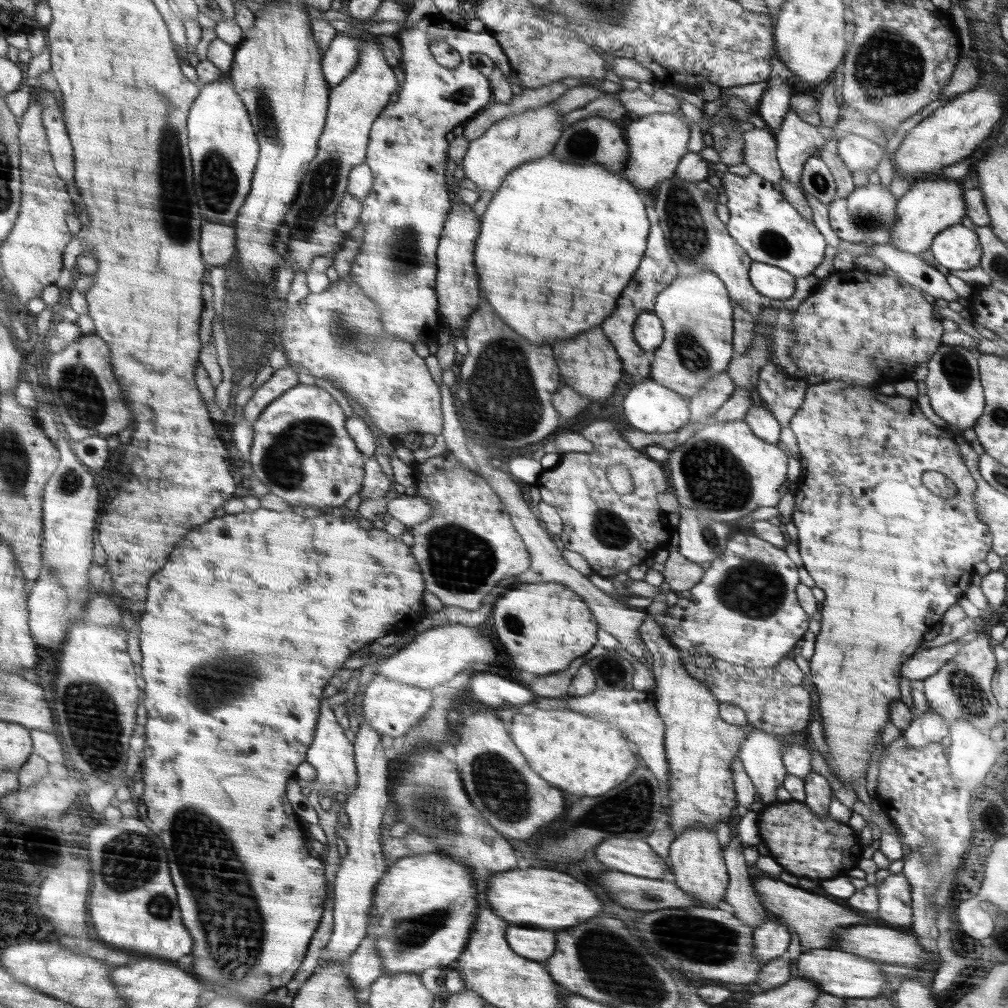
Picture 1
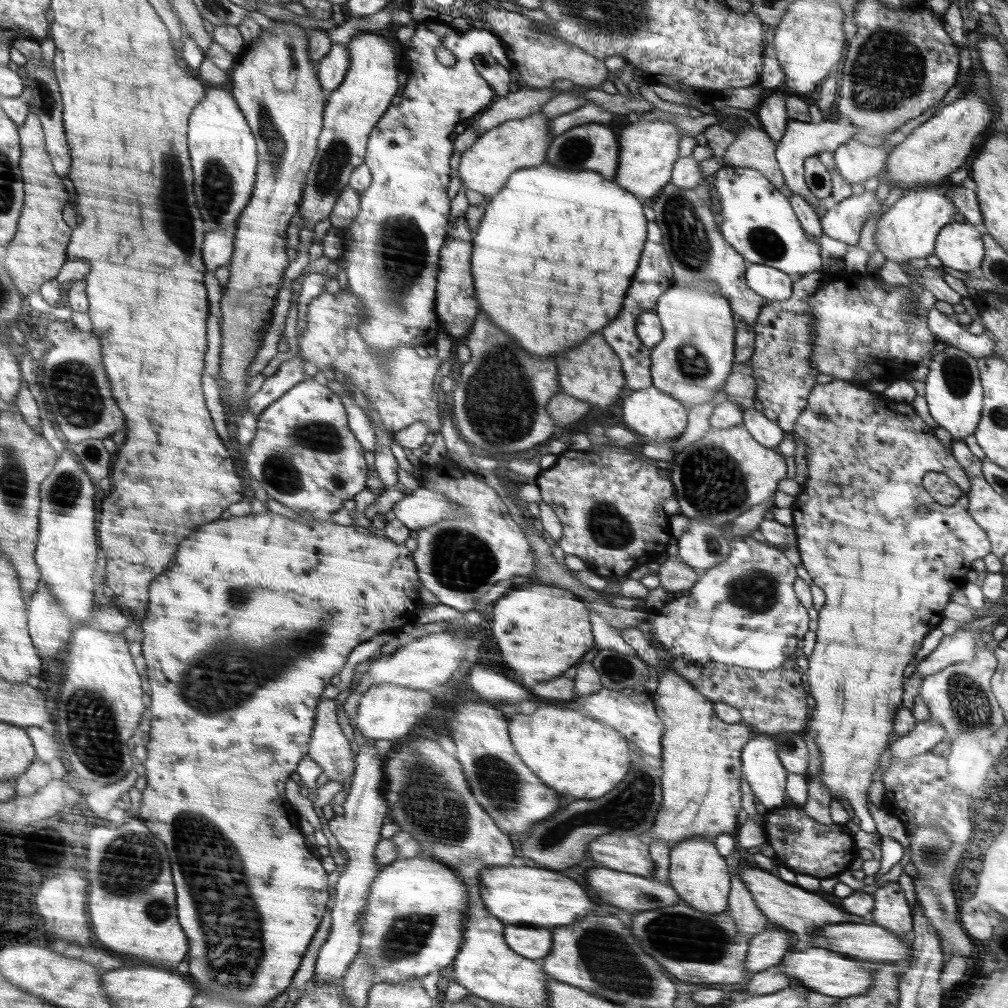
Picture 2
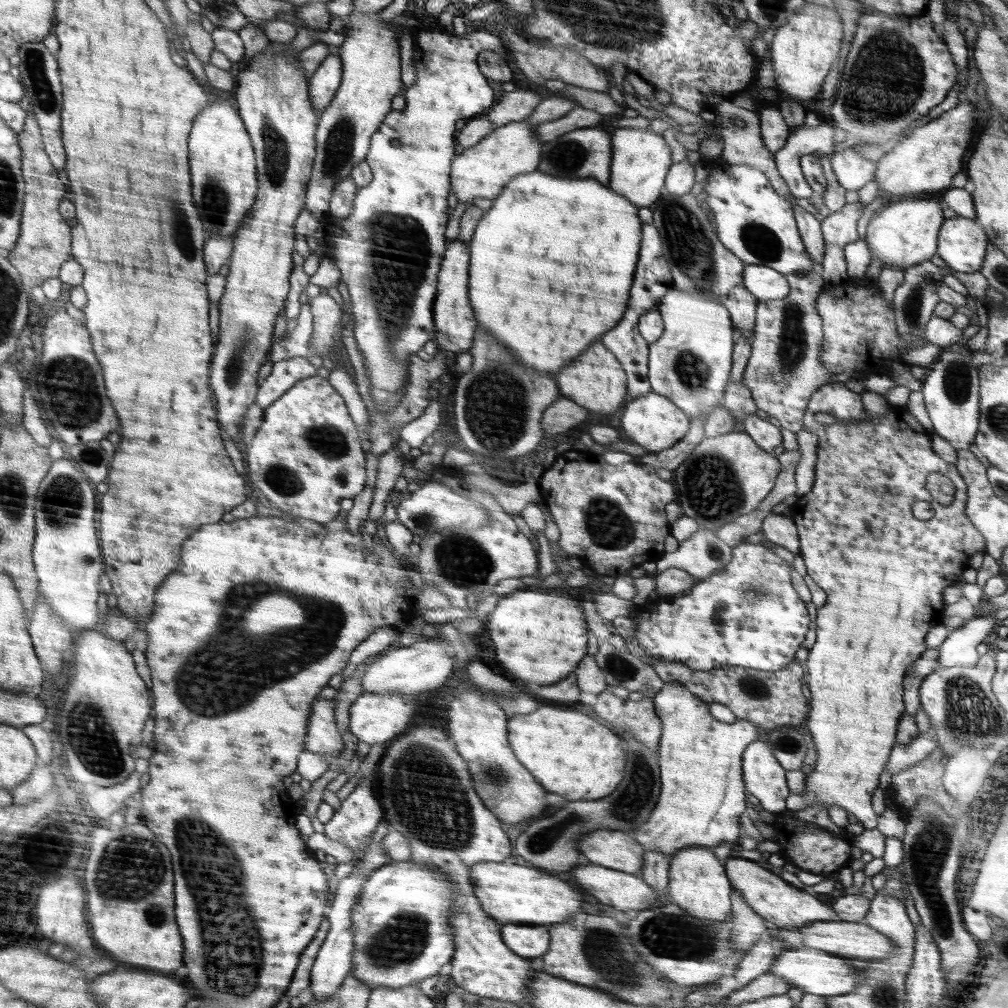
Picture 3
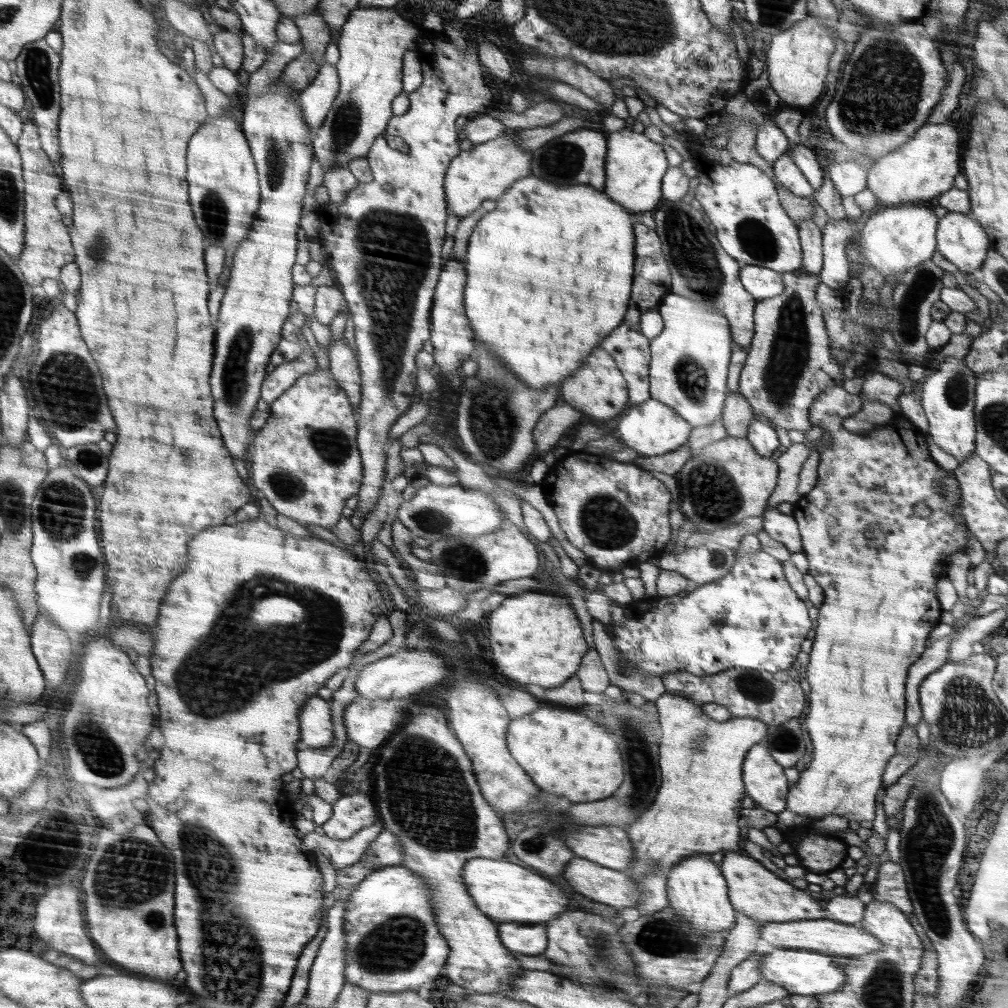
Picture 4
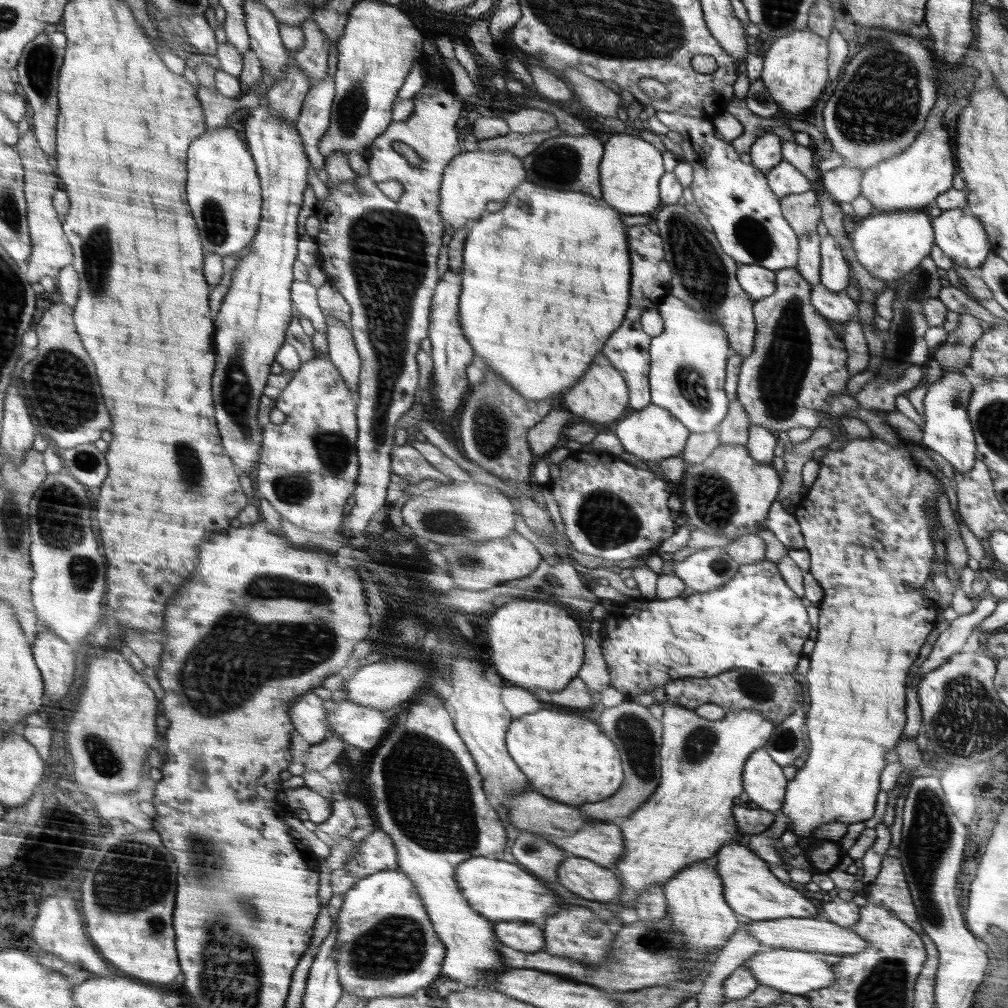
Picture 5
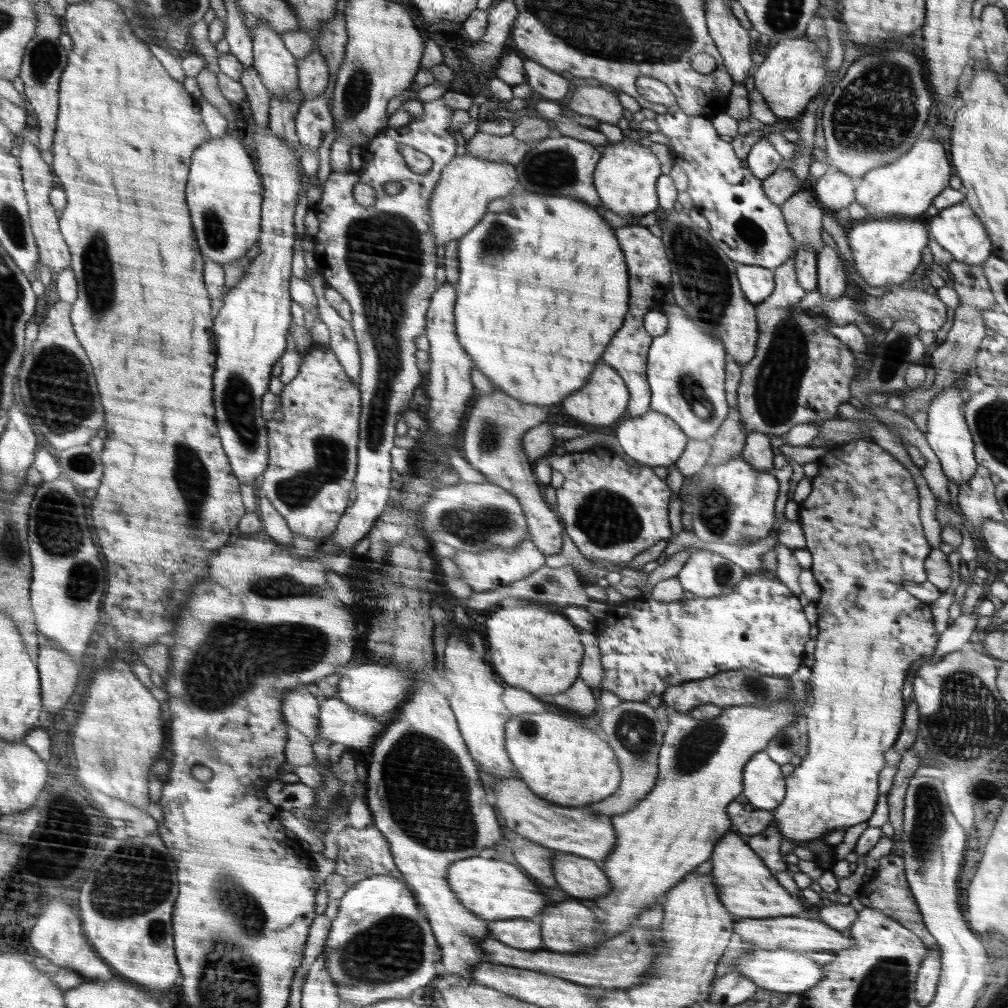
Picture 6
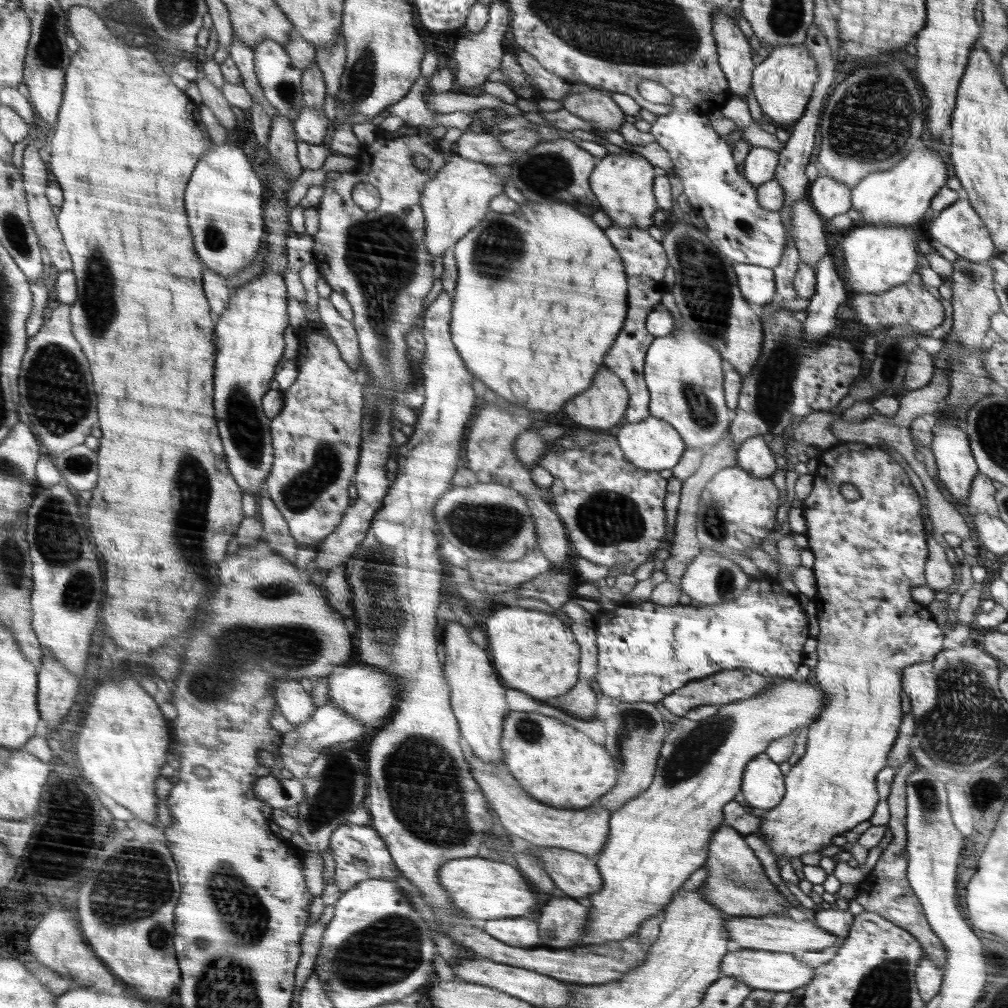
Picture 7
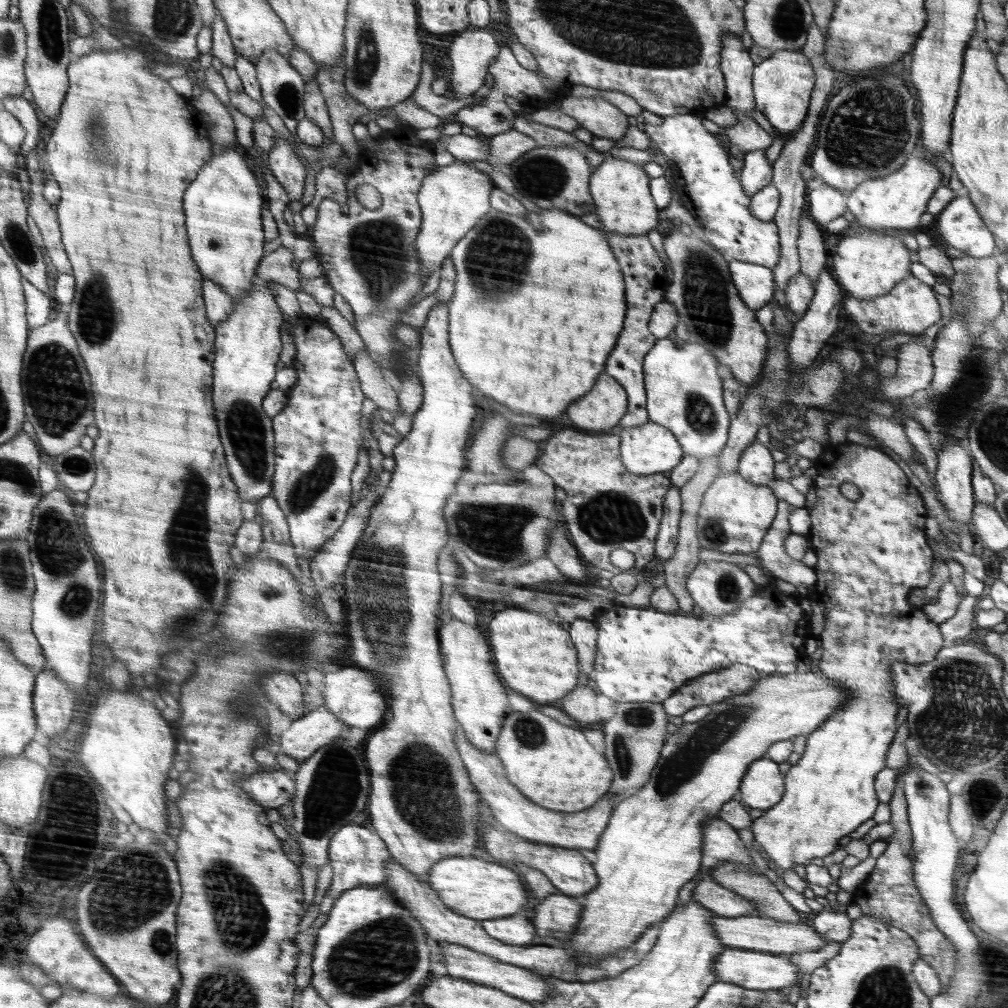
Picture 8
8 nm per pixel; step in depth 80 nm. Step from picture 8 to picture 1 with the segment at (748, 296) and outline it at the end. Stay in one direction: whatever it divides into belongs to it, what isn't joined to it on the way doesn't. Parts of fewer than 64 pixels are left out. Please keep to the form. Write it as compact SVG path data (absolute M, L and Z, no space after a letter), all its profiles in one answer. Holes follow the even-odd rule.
M755 261L751 264L751 284L774 299L788 299L794 294L796 277L776 265Z

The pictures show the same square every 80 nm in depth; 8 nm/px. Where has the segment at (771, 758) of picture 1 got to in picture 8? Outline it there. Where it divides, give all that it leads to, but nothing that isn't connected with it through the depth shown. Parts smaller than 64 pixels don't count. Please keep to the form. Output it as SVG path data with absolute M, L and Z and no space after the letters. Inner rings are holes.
M766 756L757 759L750 764L750 770L743 778L740 787L741 802L747 808L758 808L760 810L768 810L780 802L786 792L786 775L779 768L779 763L768 759Z

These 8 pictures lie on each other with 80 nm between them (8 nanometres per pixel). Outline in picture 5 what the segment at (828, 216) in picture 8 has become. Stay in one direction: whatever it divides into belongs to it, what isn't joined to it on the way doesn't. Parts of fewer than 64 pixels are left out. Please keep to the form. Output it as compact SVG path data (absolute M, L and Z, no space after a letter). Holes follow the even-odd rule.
M843 165L821 176L822 187L838 203L852 203L861 194L860 181L862 176L864 176L864 171Z

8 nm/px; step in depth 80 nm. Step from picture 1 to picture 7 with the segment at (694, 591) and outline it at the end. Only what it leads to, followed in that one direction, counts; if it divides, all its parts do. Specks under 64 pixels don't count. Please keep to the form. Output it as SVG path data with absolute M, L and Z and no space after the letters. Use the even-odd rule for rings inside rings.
M765 576L750 578L747 590L732 602L660 606L648 601L640 606L607 605L596 613L594 630L598 648L595 689L600 695L616 698L621 703L656 703L688 682L738 667L749 668L762 676L790 678L797 674L796 668L802 664L802 654L790 652L802 652L802 646L809 638L806 614L794 594Z

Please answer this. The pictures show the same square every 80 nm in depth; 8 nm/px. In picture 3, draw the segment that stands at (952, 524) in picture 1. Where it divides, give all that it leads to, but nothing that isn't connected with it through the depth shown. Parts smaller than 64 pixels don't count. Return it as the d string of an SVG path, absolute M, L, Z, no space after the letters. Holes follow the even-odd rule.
M832 382L820 387L818 391L812 396L810 406L804 413L803 429L809 430L818 436L818 459L815 470L814 485L811 491L797 498L795 503L790 506L790 518L796 525L799 541L800 552L807 568L807 574L810 574L811 579L828 594L826 604L818 610L818 618L816 618L816 643L808 652L807 666L808 672L806 674L807 684L811 691L812 697L809 702L808 717L806 718L803 729L807 732L813 743L816 745L818 752L818 760L807 775L805 782L805 789L802 794L790 794L786 802L786 810L798 811L804 810L813 804L825 804L825 806L832 806L838 804L846 810L852 820L862 824L865 829L873 829L878 827L878 816L872 808L872 797L877 787L884 782L885 779L885 766L889 760L890 753L893 746L898 741L898 728L900 723L900 716L904 714L904 705L902 704L902 680L904 679L904 672L914 660L920 658L920 654L926 650L926 634L932 626L942 625L942 614L944 614L944 601L942 592L946 586L954 586L955 580L959 579L959 574L962 573L969 566L970 557L976 552L986 554L984 537L970 519L965 515L964 509L966 506L966 483L956 470L955 465L946 463L940 459L932 449L931 432L926 430L916 418L910 415L910 411L906 406L890 405L888 412L884 417L878 419L868 419L866 417L863 400L860 393L853 392L848 389L844 383ZM938 472L954 483L956 492L954 500L948 506L937 503L932 498L926 487L926 478L928 474ZM918 500L926 500L934 508L934 516L929 520L919 520L912 515L912 506Z

